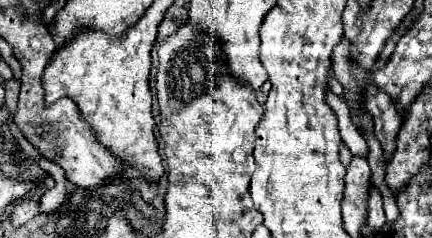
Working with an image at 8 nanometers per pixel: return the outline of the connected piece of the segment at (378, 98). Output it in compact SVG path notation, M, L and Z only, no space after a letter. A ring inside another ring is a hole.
M375 87L367 89L365 107L369 109L369 113L373 113L375 137L379 139L385 151L385 161L389 161L391 153L395 151L395 137L401 127L401 117L397 117L395 105L389 99L389 95L385 95L383 91L377 91Z

